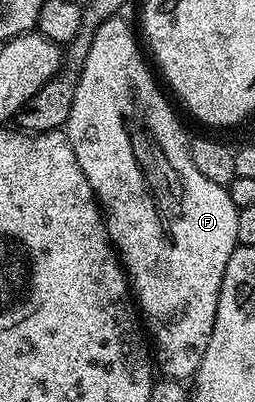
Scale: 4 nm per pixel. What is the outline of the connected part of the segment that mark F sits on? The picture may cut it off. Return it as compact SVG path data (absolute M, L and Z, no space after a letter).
M122 17L109 19L100 25L100 29L92 37L92 49L82 66L82 74L78 76L76 97L72 101L72 113L68 113L68 121L64 130L72 145L72 153L76 153L76 161L80 161L80 169L84 169L84 177L88 177L88 185L92 185L94 198L97 199L98 206L106 220L106 232L110 235L110 242L113 243L114 250L122 260L122 266L127 276L132 280L136 306L144 316L144 323L148 328L153 350L156 352L157 366L160 368L161 374L162 371L166 374L163 376L167 380L186 381L197 373L198 367L202 364L204 353L208 349L208 341L212 341L212 329L216 321L216 305L220 301L220 285L224 277L224 269L228 269L228 261L232 257L235 247L239 246L236 237L238 207L232 201L227 188L216 185L216 181L208 181L208 177L204 177L204 173L200 173L200 169L196 169L196 165L192 165L191 136L186 135L177 113L170 108L169 101L162 96L163 88L160 86L144 51L144 56L142 56L142 51L138 48L139 36L136 31L135 35L133 29L122 20Z

